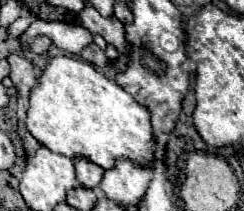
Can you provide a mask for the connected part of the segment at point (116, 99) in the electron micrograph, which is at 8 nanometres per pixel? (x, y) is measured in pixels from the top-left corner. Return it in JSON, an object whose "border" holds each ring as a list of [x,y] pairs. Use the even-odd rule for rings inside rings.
{"border":[[[66,56],[50,60],[30,94],[26,126],[48,150],[68,158],[82,156],[104,170],[114,168],[122,158],[144,168],[156,162],[150,110],[84,60]]]}

